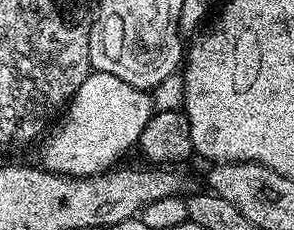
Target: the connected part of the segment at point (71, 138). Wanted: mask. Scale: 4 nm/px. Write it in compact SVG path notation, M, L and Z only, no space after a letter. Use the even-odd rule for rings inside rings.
M90 70L87 81L79 85L64 108L65 120L52 128L53 136L41 151L40 166L75 178L103 174L118 162L116 159L134 150L154 110L148 90L127 85L127 81L119 81L119 77L111 77L106 71Z

